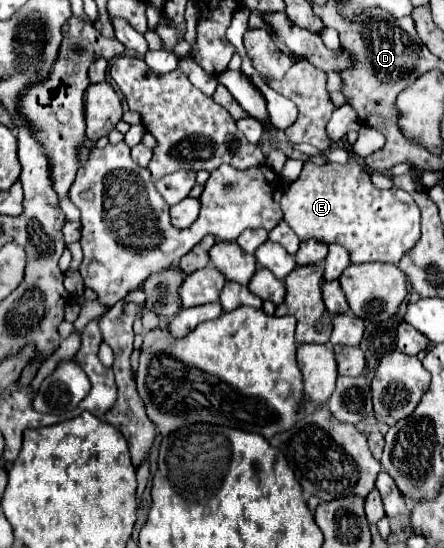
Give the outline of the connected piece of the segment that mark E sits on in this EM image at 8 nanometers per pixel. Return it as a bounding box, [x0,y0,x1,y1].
[281,155,421,265]

